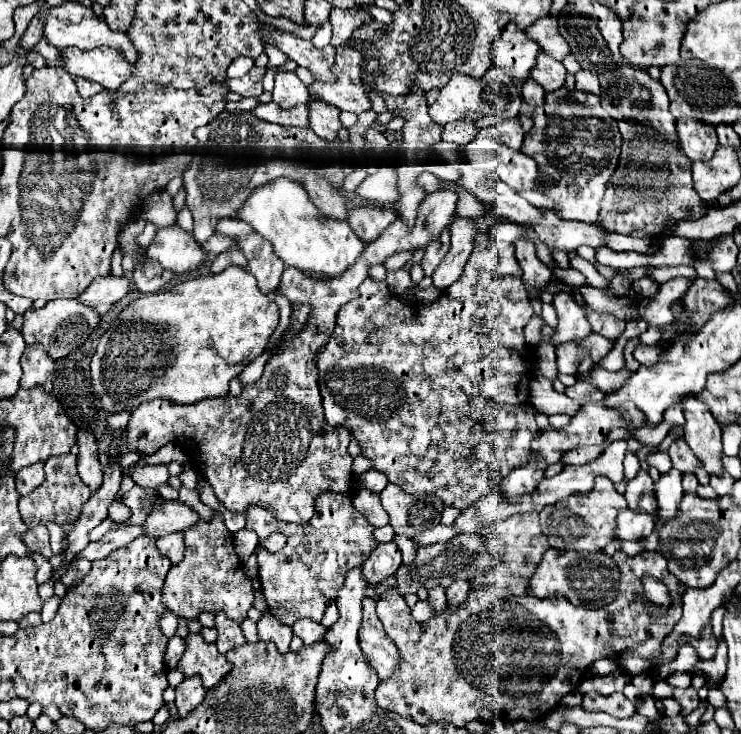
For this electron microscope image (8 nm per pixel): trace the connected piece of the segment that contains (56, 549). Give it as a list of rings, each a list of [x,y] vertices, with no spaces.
[[[49,522],[47,524],[47,530],[51,534],[51,550],[53,550],[55,556],[59,556],[61,554],[61,548],[63,548],[63,536],[65,536],[65,532],[55,522]]]

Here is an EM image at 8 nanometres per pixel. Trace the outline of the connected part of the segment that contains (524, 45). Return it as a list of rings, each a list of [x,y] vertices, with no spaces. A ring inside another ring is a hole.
[[[509,24],[493,42],[493,64],[515,82],[525,82],[529,78],[537,54],[537,44],[515,24]]]

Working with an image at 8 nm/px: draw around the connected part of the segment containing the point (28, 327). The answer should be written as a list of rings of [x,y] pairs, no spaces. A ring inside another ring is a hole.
[[[75,298],[73,300],[53,300],[53,302],[47,302],[47,306],[39,310],[31,308],[29,312],[23,314],[21,334],[27,346],[41,344],[51,360],[61,360],[73,354],[75,350],[79,350],[97,324],[99,324],[97,312],[93,312],[91,308],[85,308],[85,304],[81,304],[79,300]]]

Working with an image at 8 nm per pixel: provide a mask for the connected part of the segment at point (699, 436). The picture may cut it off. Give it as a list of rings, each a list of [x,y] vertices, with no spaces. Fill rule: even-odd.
[[[697,396],[681,398],[683,416],[685,416],[685,442],[695,452],[695,456],[703,462],[705,470],[711,474],[719,474],[723,470],[721,464],[721,428],[717,420],[711,416],[705,402],[697,400]]]

